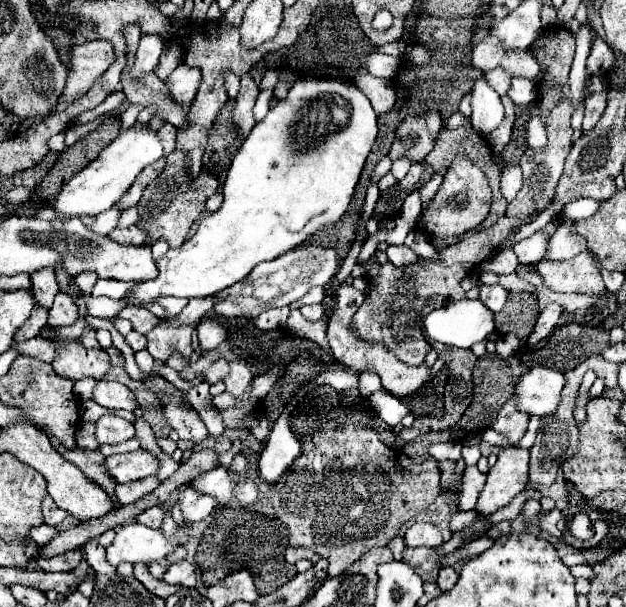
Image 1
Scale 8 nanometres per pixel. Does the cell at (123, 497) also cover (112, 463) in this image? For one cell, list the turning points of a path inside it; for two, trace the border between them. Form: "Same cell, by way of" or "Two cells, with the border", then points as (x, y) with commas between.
Two cells, with the border (119, 484), (130, 483), (130, 481), (137, 481), (138, 479), (145, 479), (146, 477), (158, 476)

